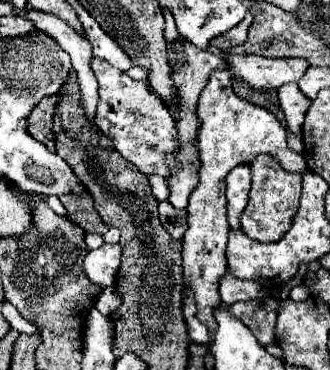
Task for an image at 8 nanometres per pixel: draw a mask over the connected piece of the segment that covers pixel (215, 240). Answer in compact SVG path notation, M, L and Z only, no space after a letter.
M212 71L206 87L200 93L196 115L200 119L198 127L198 151L200 151L200 181L198 187L190 195L188 203L188 229L182 239L182 269L184 269L184 295L186 289L192 291L198 319L210 331L216 329L214 311L222 305L218 285L220 275L226 273L226 241L228 241L228 221L226 221L226 175L242 163L250 163L258 153L274 155L276 161L286 171L306 171L306 161L300 153L294 153L286 145L286 129L278 123L278 119L266 109L252 105L240 99L232 91L232 77L224 71Z

